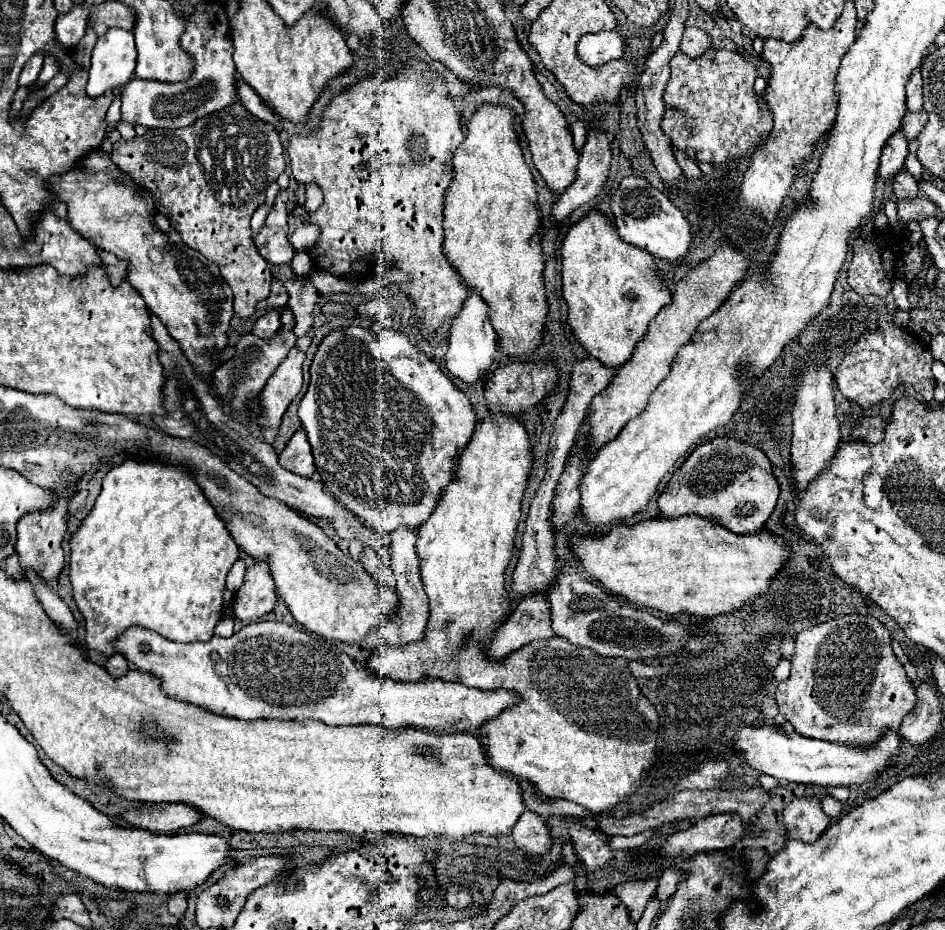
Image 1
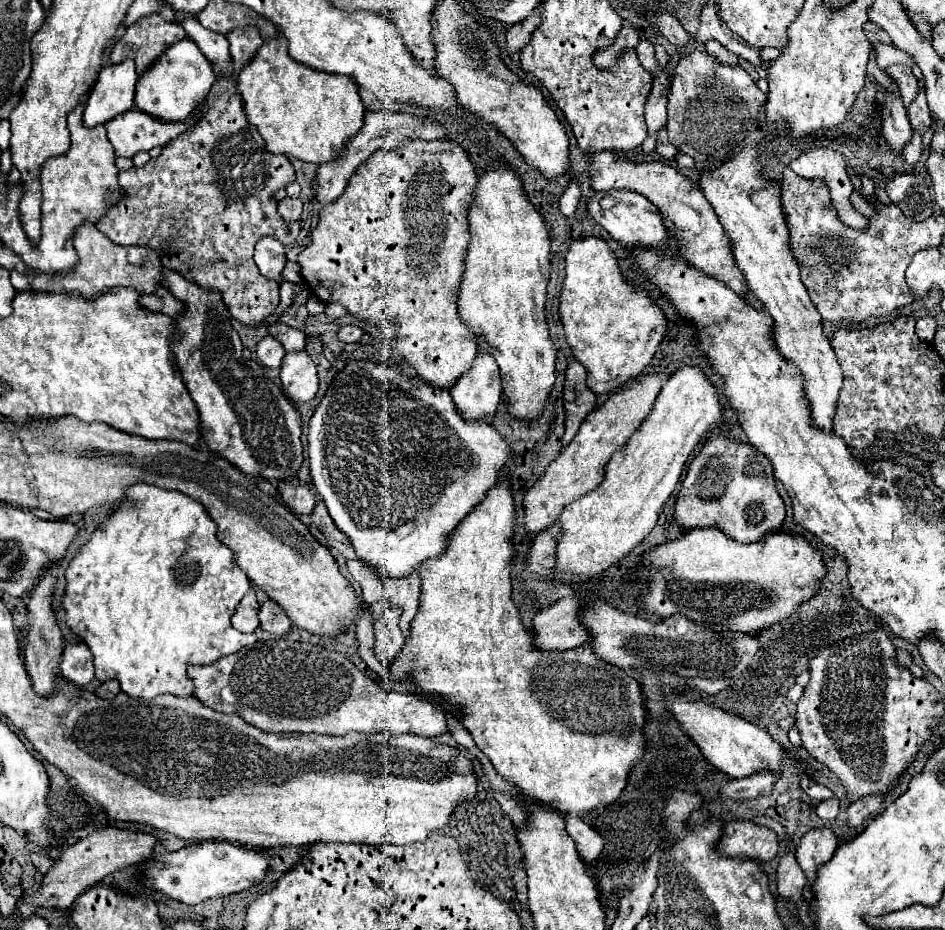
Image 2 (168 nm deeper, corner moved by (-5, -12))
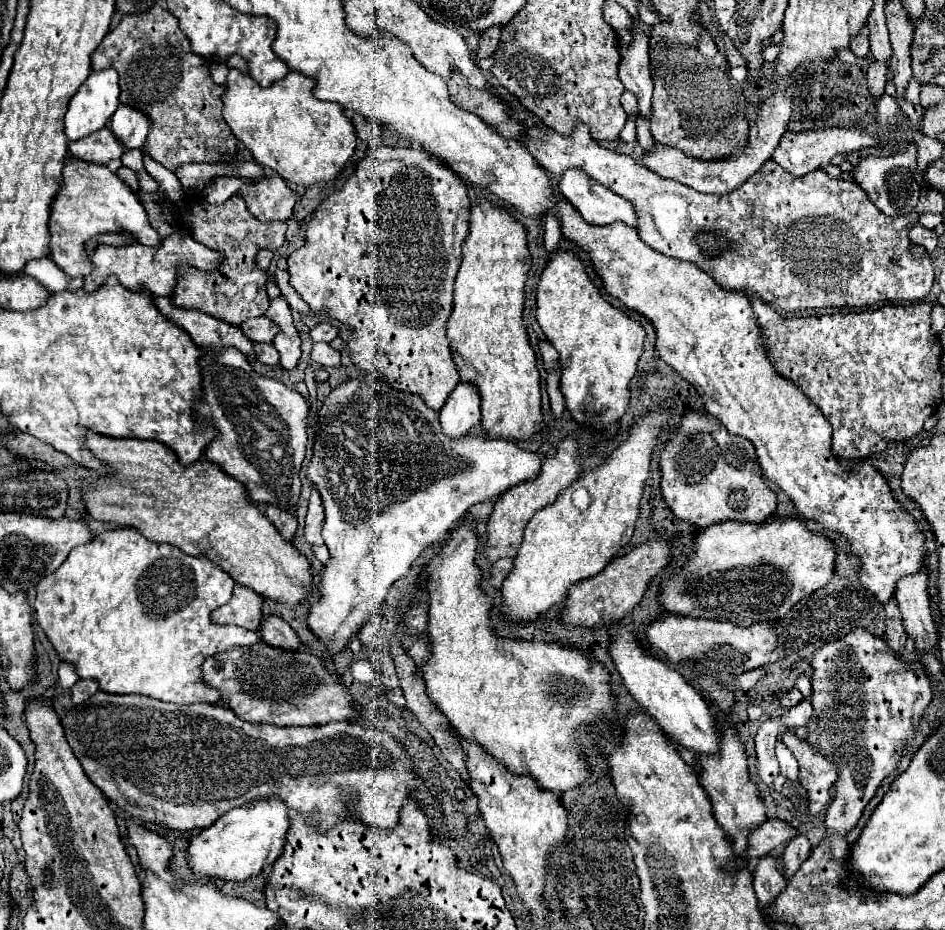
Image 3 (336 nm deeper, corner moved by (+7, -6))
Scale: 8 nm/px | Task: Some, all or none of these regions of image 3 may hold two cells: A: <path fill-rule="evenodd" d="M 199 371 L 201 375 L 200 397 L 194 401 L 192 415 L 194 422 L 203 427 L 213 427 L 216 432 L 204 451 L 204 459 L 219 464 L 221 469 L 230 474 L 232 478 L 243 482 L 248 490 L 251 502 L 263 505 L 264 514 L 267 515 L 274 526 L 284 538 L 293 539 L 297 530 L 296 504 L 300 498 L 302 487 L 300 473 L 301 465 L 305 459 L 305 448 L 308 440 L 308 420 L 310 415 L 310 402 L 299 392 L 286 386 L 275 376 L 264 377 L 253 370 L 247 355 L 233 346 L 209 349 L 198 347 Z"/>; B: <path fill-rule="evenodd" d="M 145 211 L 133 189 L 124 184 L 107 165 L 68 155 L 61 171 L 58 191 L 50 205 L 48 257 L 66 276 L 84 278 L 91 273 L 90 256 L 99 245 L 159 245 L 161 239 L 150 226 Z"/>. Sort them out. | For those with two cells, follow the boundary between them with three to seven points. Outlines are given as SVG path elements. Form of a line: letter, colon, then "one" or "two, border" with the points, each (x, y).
A: two, border (263, 505), (274, 503), (286, 507), (294, 513)
B: two, border (137, 242), (129, 232), (106, 231), (98, 233), (84, 244), (84, 250), (89, 257)

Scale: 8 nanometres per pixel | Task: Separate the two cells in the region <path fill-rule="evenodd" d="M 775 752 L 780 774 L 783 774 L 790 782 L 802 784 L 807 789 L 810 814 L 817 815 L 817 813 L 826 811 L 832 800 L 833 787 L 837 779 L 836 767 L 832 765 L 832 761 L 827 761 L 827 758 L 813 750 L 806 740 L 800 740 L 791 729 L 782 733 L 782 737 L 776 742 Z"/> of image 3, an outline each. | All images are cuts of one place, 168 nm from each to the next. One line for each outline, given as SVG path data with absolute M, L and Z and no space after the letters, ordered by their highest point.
M791 729L784 731L780 739L783 742L783 745L788 748L797 759L799 767L798 777L800 784L807 789L808 808L810 814L817 815L817 813L826 811L830 801L832 800L833 787L837 779L835 765L832 765L832 761L827 761L827 758L819 754L819 752L813 750L806 740L800 740L798 736L794 735L793 730Z
M778 739L778 742L776 742L775 752L780 767L780 774L783 774L790 782L800 784L797 759L789 749L783 745L781 739Z

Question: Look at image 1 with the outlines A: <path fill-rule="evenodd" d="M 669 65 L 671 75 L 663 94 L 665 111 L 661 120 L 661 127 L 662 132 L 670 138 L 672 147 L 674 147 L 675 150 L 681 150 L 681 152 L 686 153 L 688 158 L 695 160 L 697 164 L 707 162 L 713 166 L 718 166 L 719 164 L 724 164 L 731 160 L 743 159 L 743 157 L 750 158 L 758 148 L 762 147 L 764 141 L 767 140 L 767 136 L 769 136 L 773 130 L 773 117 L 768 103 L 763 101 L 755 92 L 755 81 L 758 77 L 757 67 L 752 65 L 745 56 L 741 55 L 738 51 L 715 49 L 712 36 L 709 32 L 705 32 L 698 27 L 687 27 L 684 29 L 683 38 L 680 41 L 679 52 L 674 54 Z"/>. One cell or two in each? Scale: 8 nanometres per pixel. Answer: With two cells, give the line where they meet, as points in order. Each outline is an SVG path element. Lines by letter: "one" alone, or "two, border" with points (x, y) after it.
A: two, border (714, 49), (710, 49), (695, 58), (679, 51)

